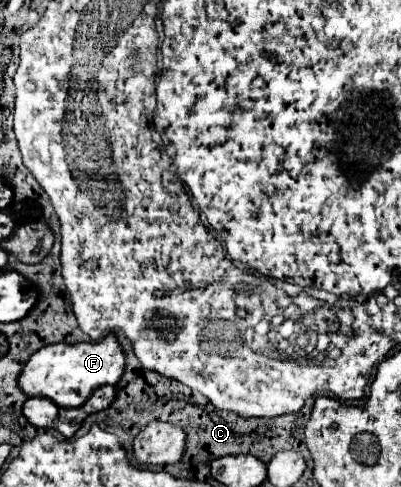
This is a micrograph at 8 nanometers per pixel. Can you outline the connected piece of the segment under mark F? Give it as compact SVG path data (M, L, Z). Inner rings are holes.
M107 335L103 341L95 343L55 343L45 345L35 351L29 361L23 365L17 385L29 397L47 397L61 407L79 407L87 401L87 397L103 385L115 385L123 373L123 349L117 343L115 335Z

